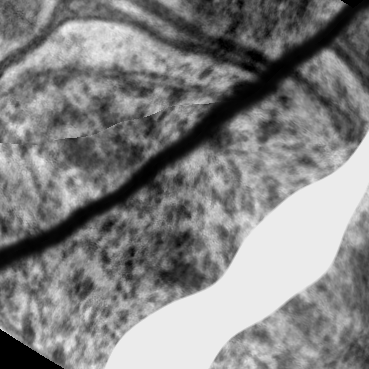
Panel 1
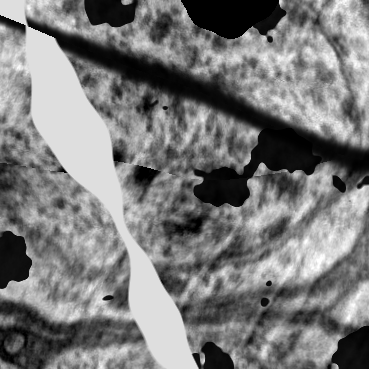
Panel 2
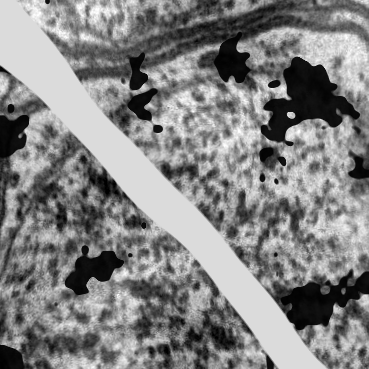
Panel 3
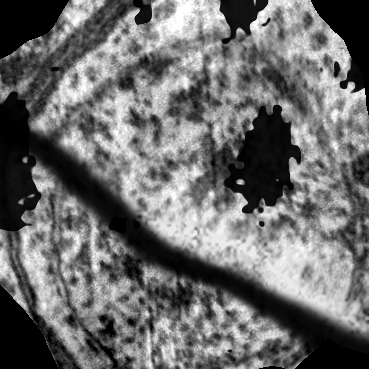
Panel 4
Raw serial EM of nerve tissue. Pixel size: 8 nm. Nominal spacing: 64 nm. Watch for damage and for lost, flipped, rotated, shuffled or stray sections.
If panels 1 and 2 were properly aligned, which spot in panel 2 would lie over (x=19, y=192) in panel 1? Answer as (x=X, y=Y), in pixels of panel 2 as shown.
(x=299, y=99)

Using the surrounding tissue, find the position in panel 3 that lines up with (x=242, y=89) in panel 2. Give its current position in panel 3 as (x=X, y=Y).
(x=112, y=327)

